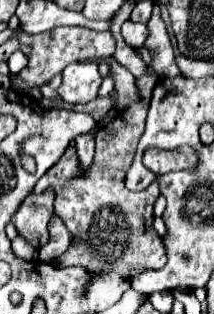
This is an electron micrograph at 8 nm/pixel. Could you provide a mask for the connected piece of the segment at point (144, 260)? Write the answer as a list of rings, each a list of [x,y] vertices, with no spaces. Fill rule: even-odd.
[[[143,47],[141,57],[147,63],[145,75],[135,79],[139,99],[127,109],[119,111],[107,125],[101,125],[95,135],[95,161],[93,169],[77,171],[77,155],[67,147],[63,157],[41,177],[33,193],[45,191],[47,185],[55,187],[55,213],[65,221],[73,235],[69,249],[55,259],[59,267],[83,265],[89,271],[117,271],[131,279],[145,269],[161,269],[167,263],[165,245],[153,229],[153,205],[160,196],[159,184],[154,180],[143,193],[133,193],[125,187],[125,171],[133,161],[137,143],[145,129],[145,117],[157,73],[153,71],[151,53]]]

